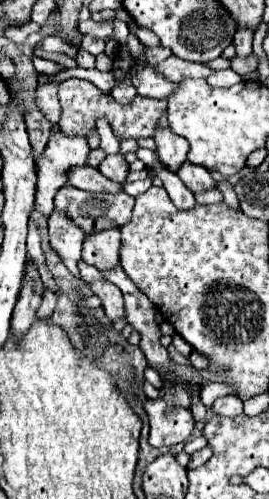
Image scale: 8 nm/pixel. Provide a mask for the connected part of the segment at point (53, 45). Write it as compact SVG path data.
M47 36L40 41L40 47L45 52L62 52L71 58L76 58L77 51L64 43L59 37Z

